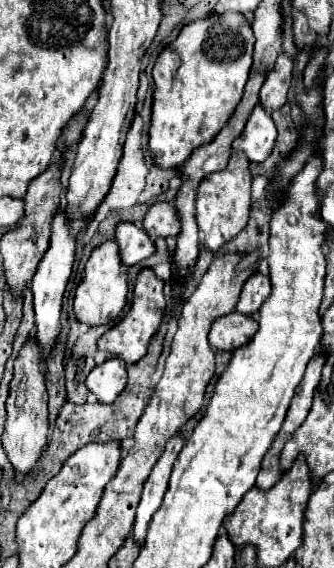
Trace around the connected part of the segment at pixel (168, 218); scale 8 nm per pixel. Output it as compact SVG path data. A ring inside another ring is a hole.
M154 203L144 219L144 229L152 239L180 233L180 215L172 203Z

